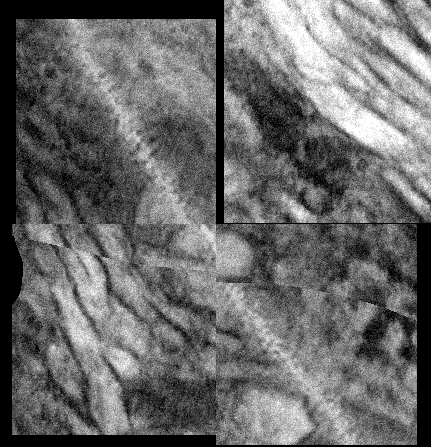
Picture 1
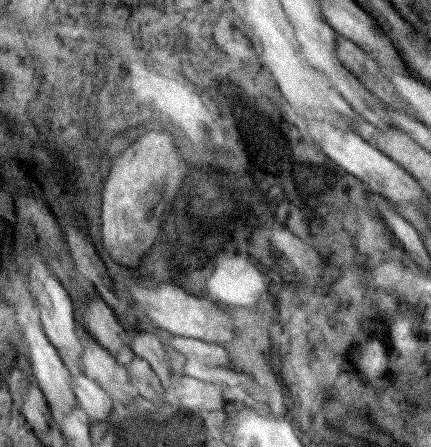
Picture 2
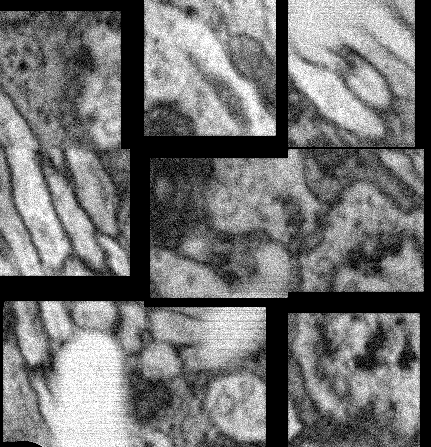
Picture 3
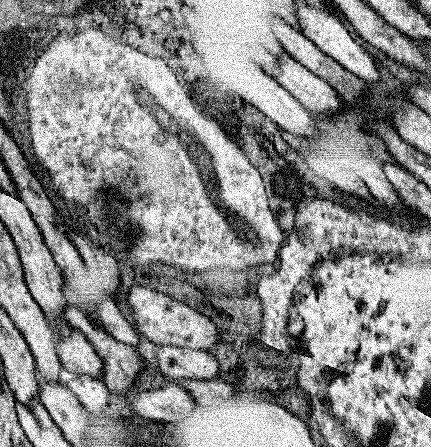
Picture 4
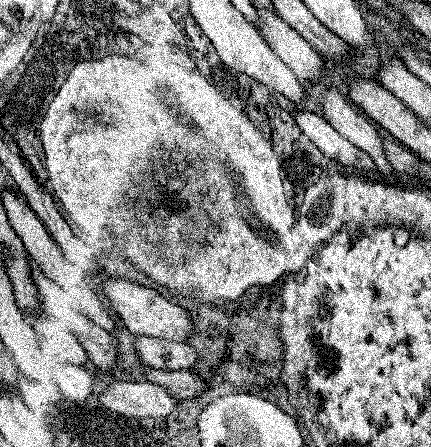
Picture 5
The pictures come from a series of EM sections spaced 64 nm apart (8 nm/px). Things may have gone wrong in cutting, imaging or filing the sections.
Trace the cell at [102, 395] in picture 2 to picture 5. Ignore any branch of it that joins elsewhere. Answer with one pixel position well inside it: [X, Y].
[77, 383]

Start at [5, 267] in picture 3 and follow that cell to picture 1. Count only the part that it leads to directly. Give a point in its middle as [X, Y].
[67, 373]

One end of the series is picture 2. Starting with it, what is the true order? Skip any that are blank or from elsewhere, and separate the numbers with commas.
2, 1, 3, 4, 5

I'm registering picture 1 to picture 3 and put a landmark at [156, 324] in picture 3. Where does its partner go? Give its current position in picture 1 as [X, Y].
[201, 325]

